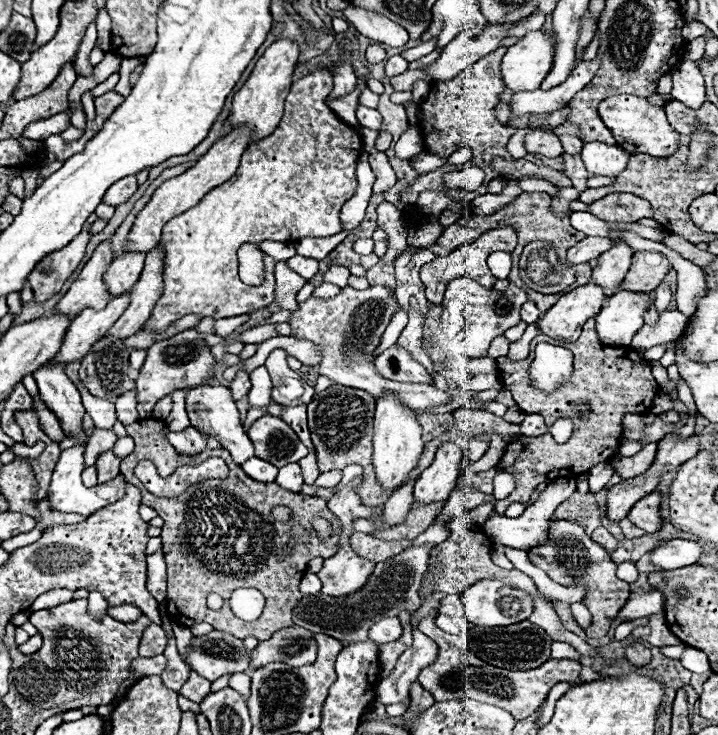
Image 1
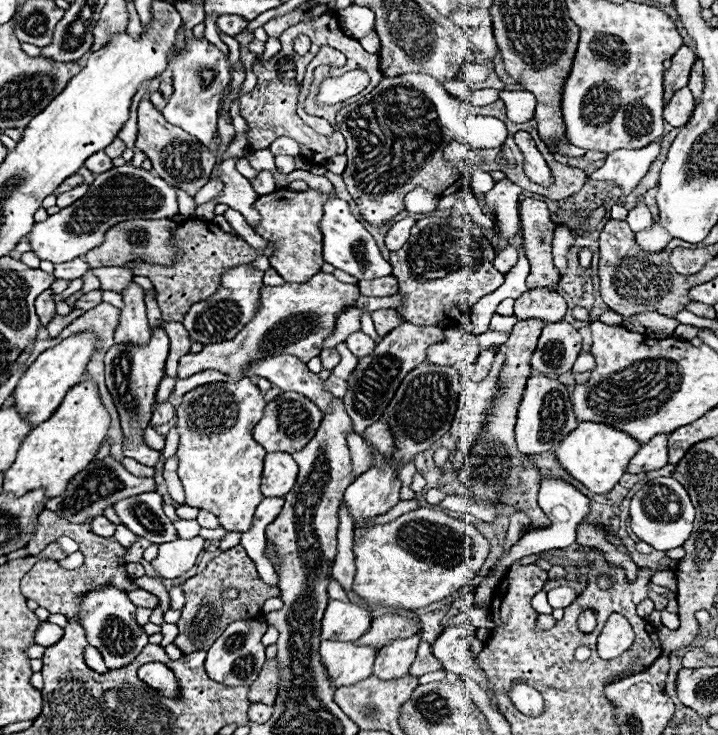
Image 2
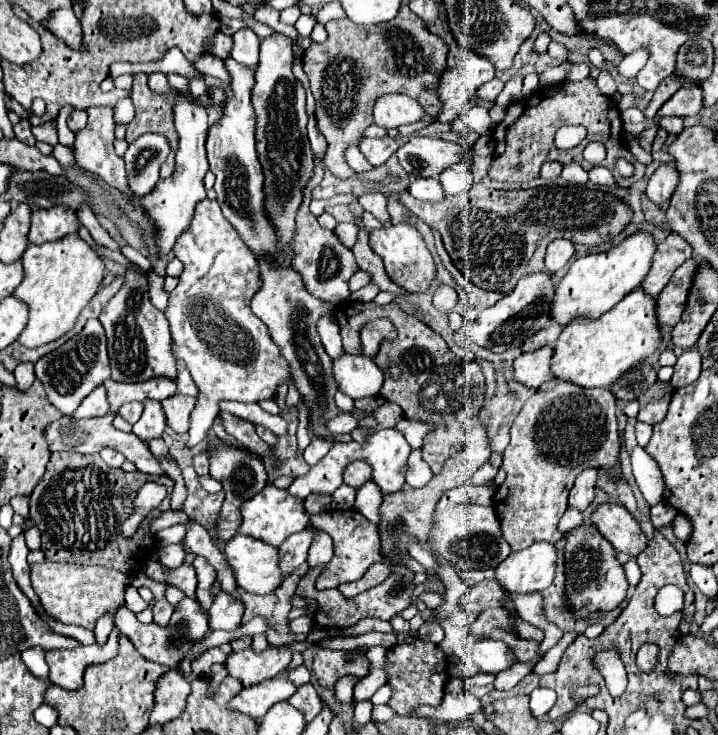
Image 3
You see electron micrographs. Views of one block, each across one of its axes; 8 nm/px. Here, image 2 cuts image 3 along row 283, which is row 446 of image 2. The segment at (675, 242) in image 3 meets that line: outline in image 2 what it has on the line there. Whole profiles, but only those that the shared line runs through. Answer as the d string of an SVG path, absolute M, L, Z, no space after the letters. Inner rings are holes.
M660 434L660 436L654 436L648 444L644 444L638 450L638 454L630 460L626 472L642 474L642 472L660 470L666 464L668 464L668 438L666 434Z

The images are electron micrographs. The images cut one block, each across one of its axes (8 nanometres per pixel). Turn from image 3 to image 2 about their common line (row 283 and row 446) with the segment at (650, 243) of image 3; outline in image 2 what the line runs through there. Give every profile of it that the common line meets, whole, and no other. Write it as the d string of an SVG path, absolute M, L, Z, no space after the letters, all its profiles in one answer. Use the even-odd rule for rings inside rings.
M578 422L578 428L560 442L556 458L576 480L580 480L594 494L608 494L618 484L618 480L626 472L628 462L634 458L640 446L642 444L638 440L614 426L602 422Z

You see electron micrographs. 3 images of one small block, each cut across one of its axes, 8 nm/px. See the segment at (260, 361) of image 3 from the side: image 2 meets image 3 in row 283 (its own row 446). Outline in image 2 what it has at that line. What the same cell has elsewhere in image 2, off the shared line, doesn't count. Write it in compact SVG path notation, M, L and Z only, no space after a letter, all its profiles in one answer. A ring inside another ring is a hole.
M242 378L238 382L198 386L184 394L182 404L176 408L180 430L178 476L184 484L186 504L216 514L226 530L250 530L254 510L264 500L260 478L266 450L252 438L252 428L262 418L264 406L266 400L260 388L250 378Z

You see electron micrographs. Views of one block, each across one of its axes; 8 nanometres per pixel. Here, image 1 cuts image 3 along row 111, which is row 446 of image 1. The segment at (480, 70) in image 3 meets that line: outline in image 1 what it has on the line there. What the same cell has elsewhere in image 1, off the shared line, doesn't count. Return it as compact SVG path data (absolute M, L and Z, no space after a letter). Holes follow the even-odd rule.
M444 442L444 446L440 446L436 452L434 462L416 480L414 500L422 504L448 500L448 494L454 490L460 474L462 456L464 452L460 446L454 442Z

